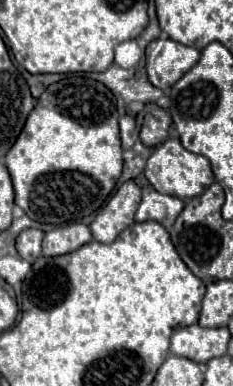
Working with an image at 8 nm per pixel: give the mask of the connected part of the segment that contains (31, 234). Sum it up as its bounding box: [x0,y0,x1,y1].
[17,228,43,264]

